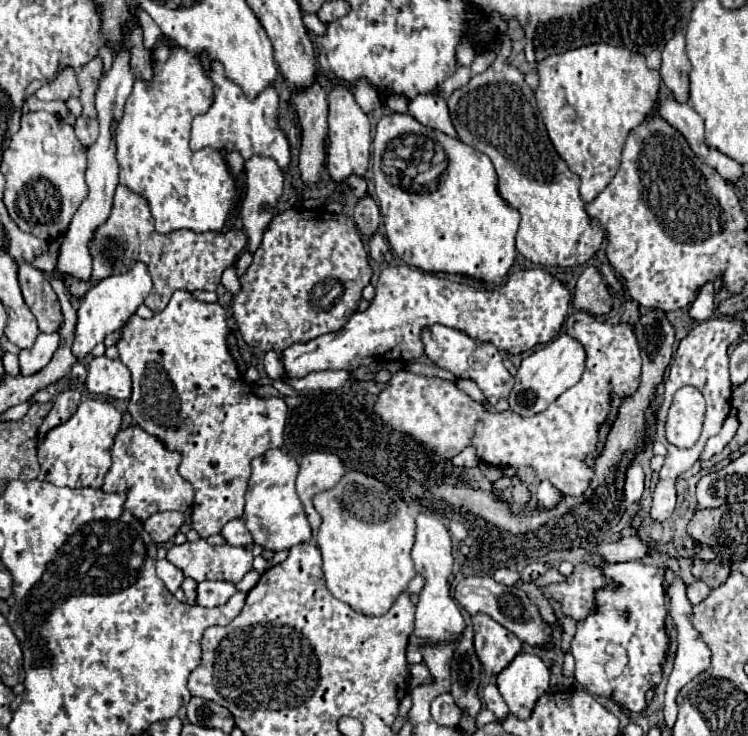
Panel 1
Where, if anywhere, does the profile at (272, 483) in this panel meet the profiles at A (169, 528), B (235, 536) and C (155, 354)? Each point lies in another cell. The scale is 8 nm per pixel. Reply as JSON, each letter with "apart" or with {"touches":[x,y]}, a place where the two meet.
{"A":"apart","B":{"touches":[247,530]},"C":{"touches":[250,474]}}

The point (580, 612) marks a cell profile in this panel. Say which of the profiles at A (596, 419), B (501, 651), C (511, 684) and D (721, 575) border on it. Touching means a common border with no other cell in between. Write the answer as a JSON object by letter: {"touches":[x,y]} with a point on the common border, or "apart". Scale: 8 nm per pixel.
{"A":"apart","B":"apart","C":"apart","D":"apart"}

